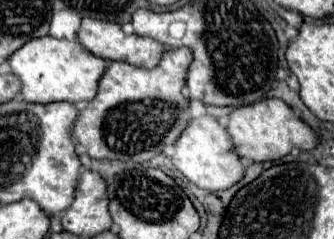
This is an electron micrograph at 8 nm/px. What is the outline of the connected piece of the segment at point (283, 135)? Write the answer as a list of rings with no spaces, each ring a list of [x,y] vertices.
[[[266,98],[254,104],[236,108],[230,114],[228,132],[232,136],[234,150],[240,152],[240,156],[250,162],[274,162],[290,154],[294,146],[300,150],[312,150],[318,144],[316,132],[308,124],[304,124],[284,100],[278,100],[278,98]]]

